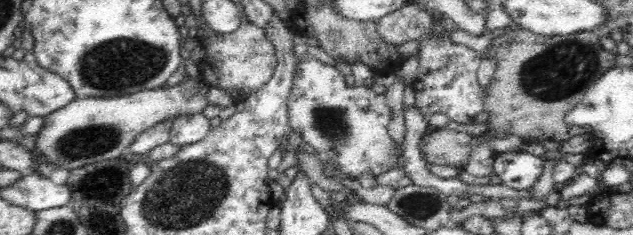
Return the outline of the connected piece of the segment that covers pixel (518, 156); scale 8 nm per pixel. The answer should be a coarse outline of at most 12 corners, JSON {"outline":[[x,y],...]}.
{"outline":[[526,150],[494,157],[494,174],[530,191],[544,161]]}

